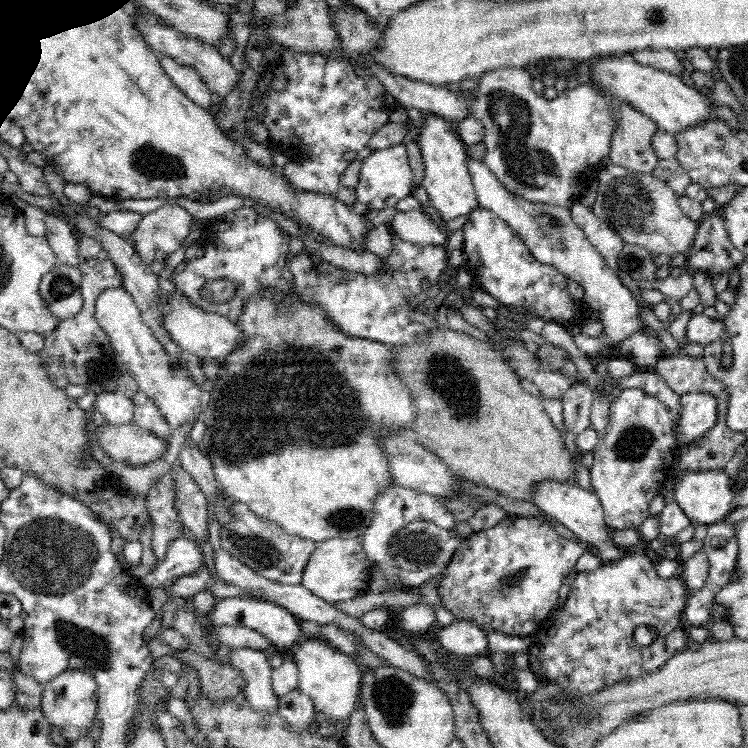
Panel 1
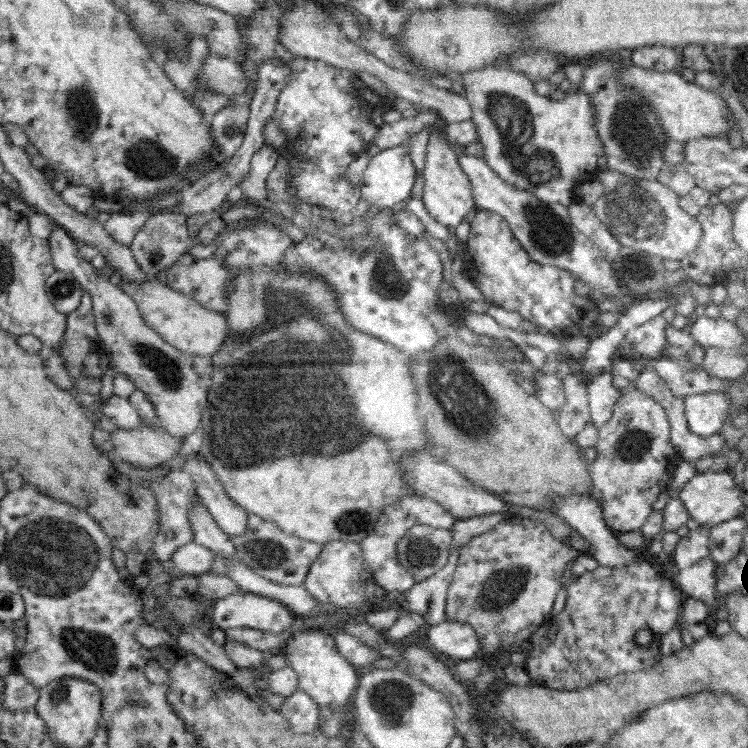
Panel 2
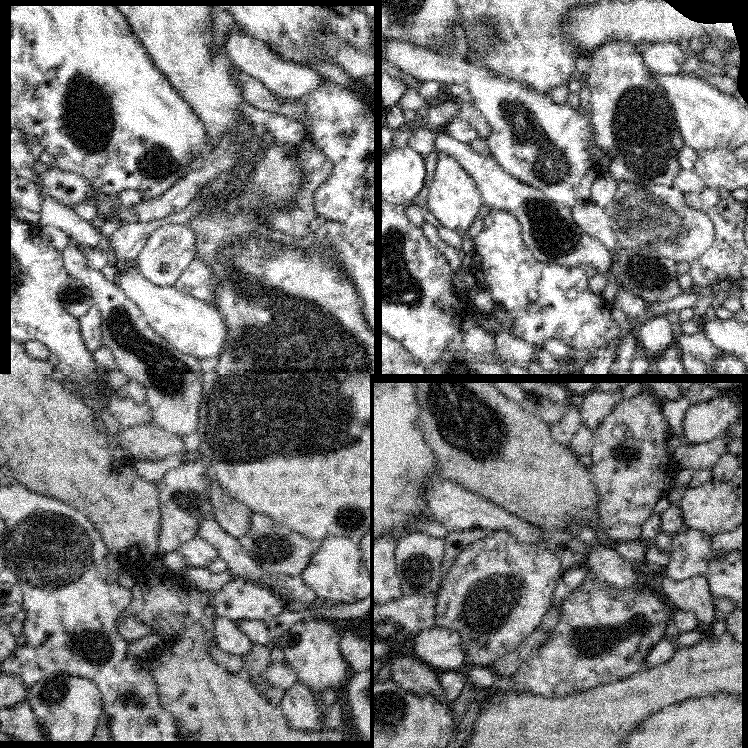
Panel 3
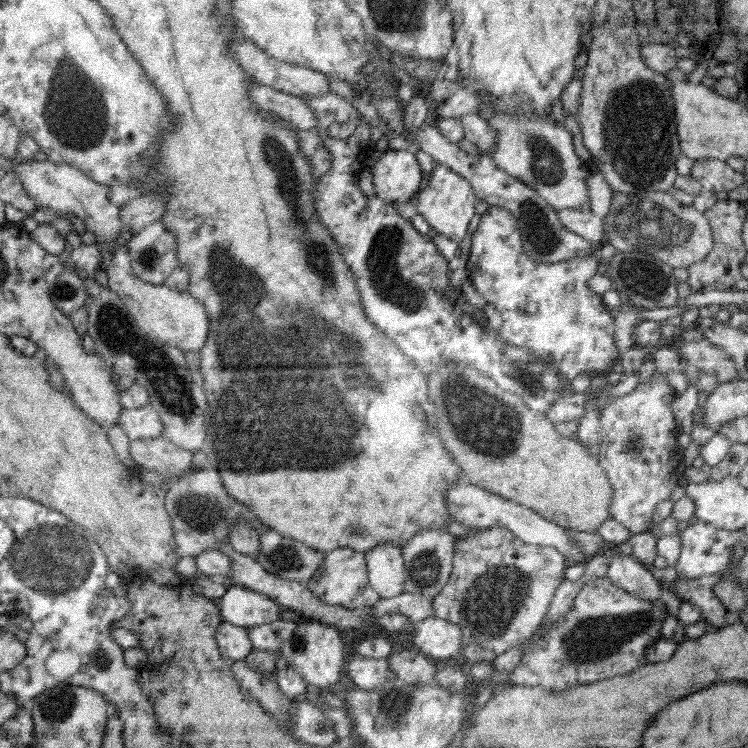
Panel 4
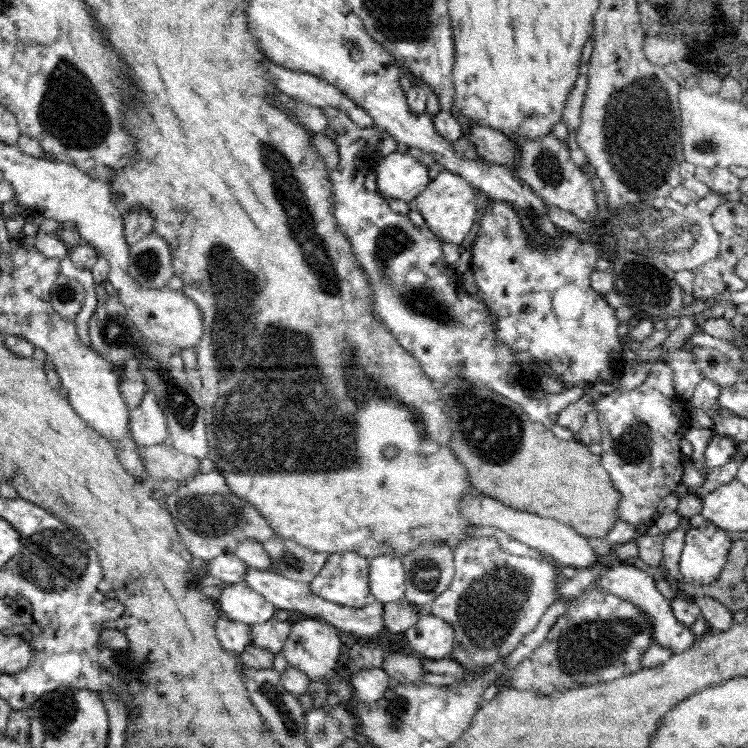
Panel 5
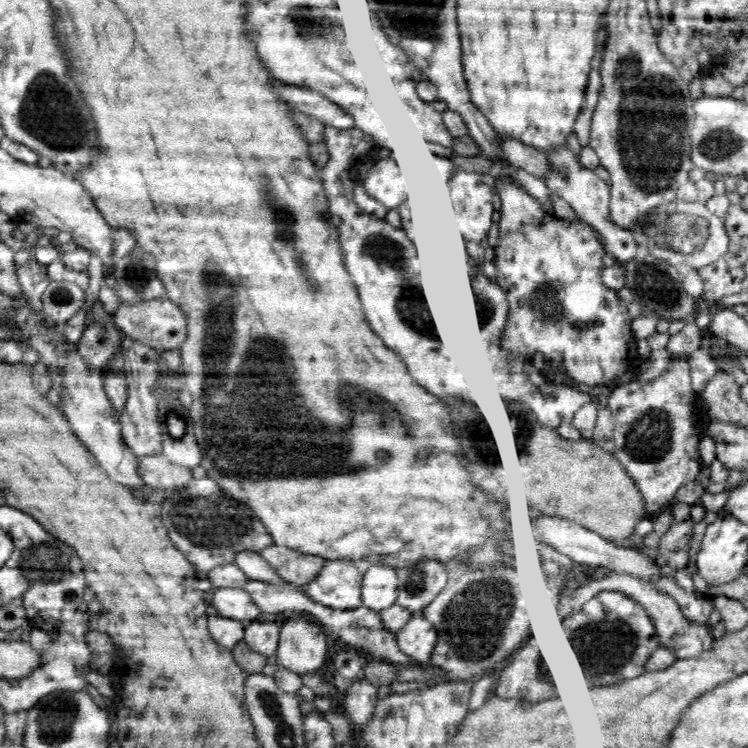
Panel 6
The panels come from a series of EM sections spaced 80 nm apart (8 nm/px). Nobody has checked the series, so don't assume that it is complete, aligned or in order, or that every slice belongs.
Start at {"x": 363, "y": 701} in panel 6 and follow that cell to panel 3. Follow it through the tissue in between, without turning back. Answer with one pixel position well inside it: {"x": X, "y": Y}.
{"x": 361, "y": 655}

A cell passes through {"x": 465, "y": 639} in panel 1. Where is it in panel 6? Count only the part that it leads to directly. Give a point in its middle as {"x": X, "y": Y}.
{"x": 418, "y": 639}

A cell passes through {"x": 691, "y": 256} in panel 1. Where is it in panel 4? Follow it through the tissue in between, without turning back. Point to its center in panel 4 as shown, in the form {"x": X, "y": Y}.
{"x": 720, "y": 271}

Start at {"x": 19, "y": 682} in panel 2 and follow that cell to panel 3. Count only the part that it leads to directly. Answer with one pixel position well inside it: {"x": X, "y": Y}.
{"x": 6, "y": 690}

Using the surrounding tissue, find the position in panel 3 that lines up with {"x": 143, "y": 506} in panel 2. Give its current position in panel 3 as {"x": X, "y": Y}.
{"x": 139, "y": 498}

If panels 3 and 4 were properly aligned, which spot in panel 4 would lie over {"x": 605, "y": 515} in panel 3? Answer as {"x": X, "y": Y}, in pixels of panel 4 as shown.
{"x": 612, "y": 507}

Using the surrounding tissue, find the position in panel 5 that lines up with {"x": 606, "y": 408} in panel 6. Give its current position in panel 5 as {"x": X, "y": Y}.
{"x": 594, "y": 412}

